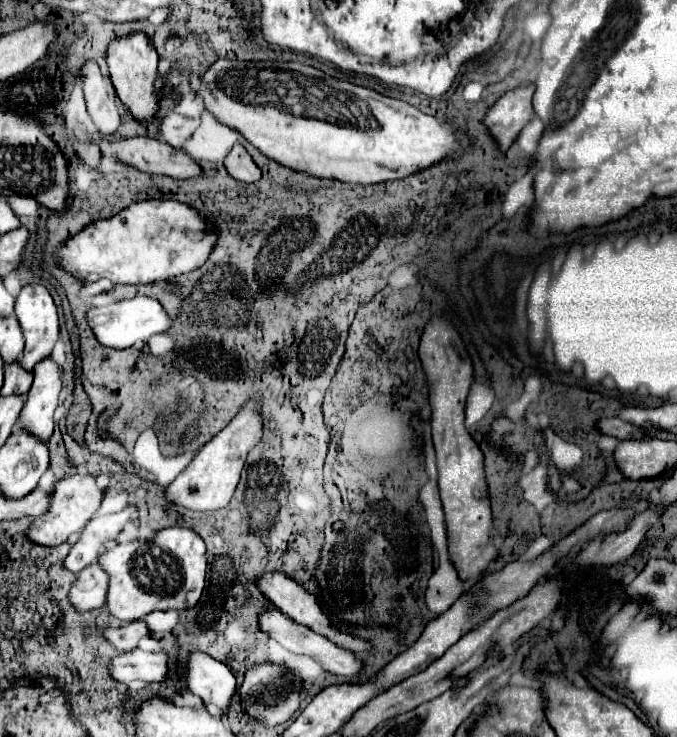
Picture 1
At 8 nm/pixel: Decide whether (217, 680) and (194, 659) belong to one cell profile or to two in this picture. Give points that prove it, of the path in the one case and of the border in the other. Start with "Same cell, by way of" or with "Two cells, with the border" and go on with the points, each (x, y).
Same cell, by way of (207, 668)

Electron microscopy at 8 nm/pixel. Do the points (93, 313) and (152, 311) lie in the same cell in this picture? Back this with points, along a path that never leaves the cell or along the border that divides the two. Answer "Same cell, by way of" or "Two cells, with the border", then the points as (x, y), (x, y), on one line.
Same cell, by way of (115, 309)

